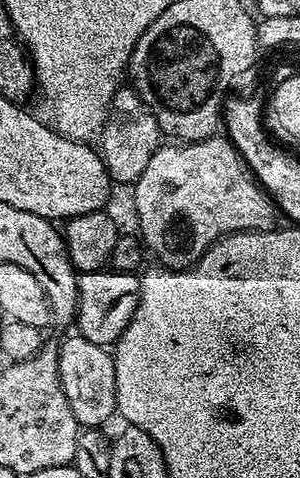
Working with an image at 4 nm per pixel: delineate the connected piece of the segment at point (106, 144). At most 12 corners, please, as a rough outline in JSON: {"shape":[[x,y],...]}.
{"shape":[[131,86],[112,98],[99,153],[114,182],[136,183],[161,144]]}

